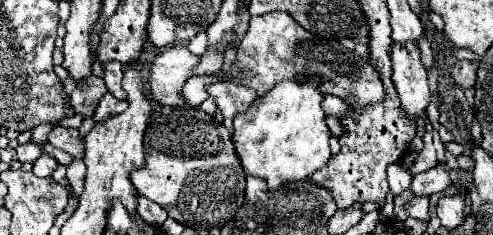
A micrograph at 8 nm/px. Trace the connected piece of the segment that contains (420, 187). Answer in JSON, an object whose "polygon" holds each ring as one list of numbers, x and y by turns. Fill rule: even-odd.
{"polygon":[[436,165,424,173,418,173,410,185,410,189,416,195,432,195,438,191,444,191,452,183,448,171,444,165]]}

